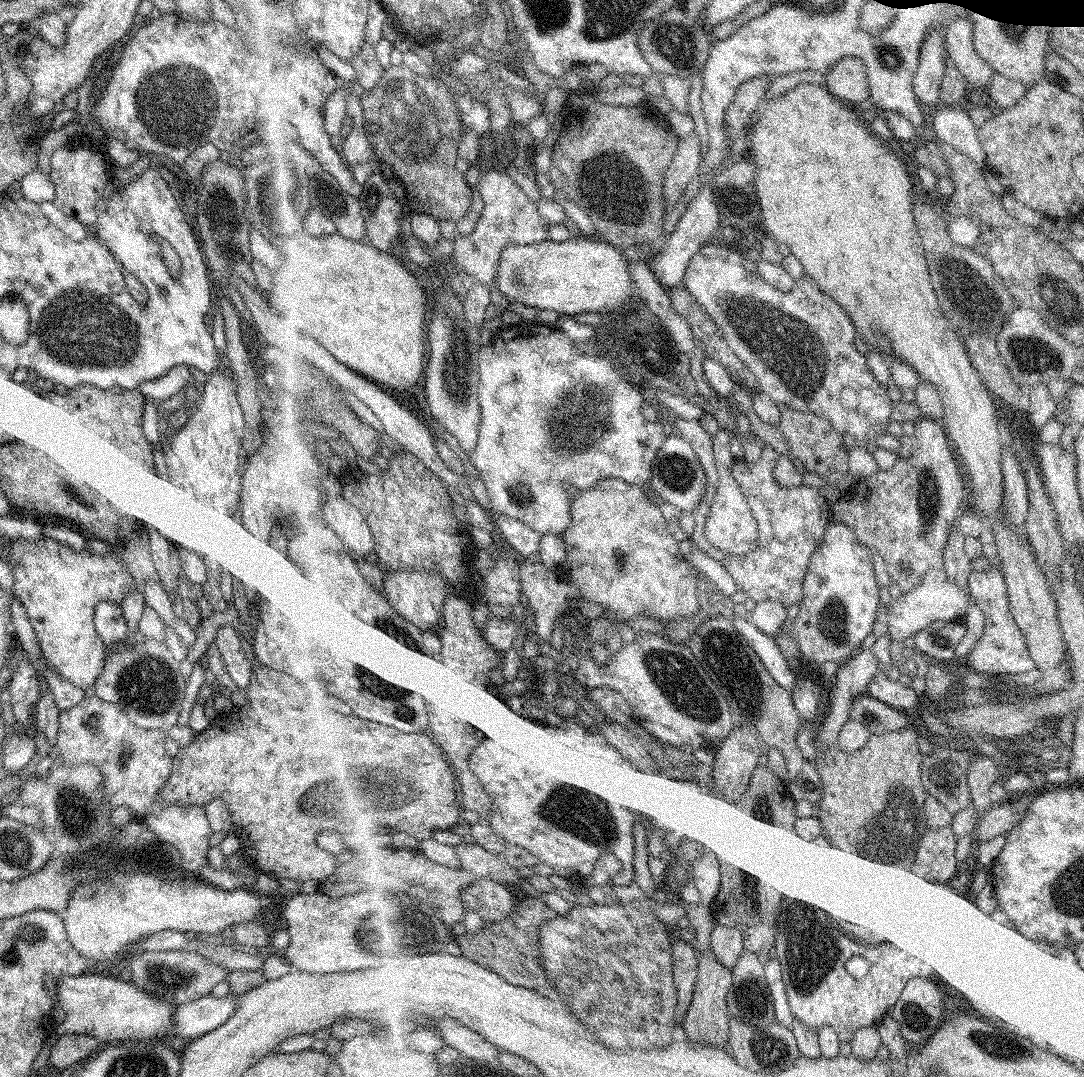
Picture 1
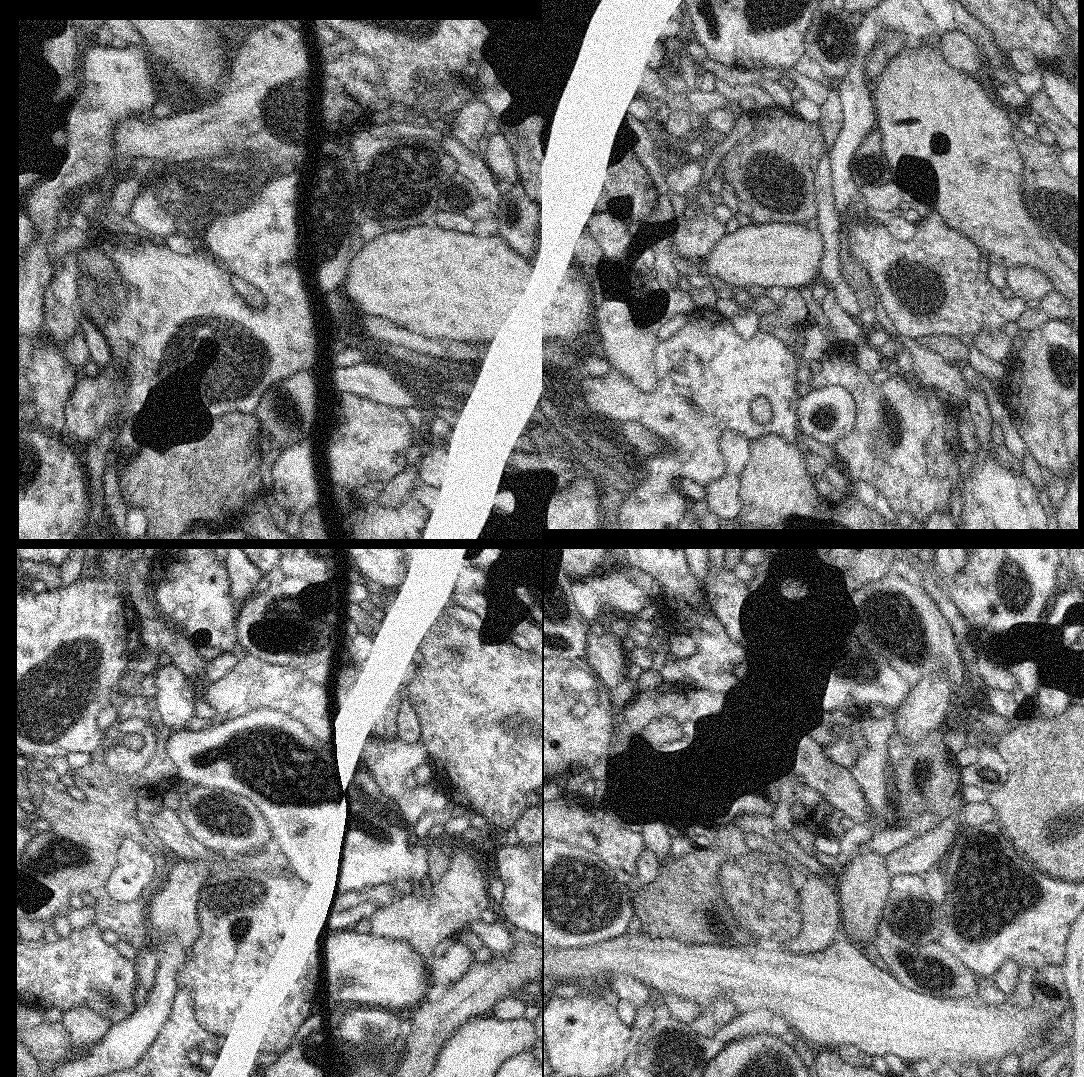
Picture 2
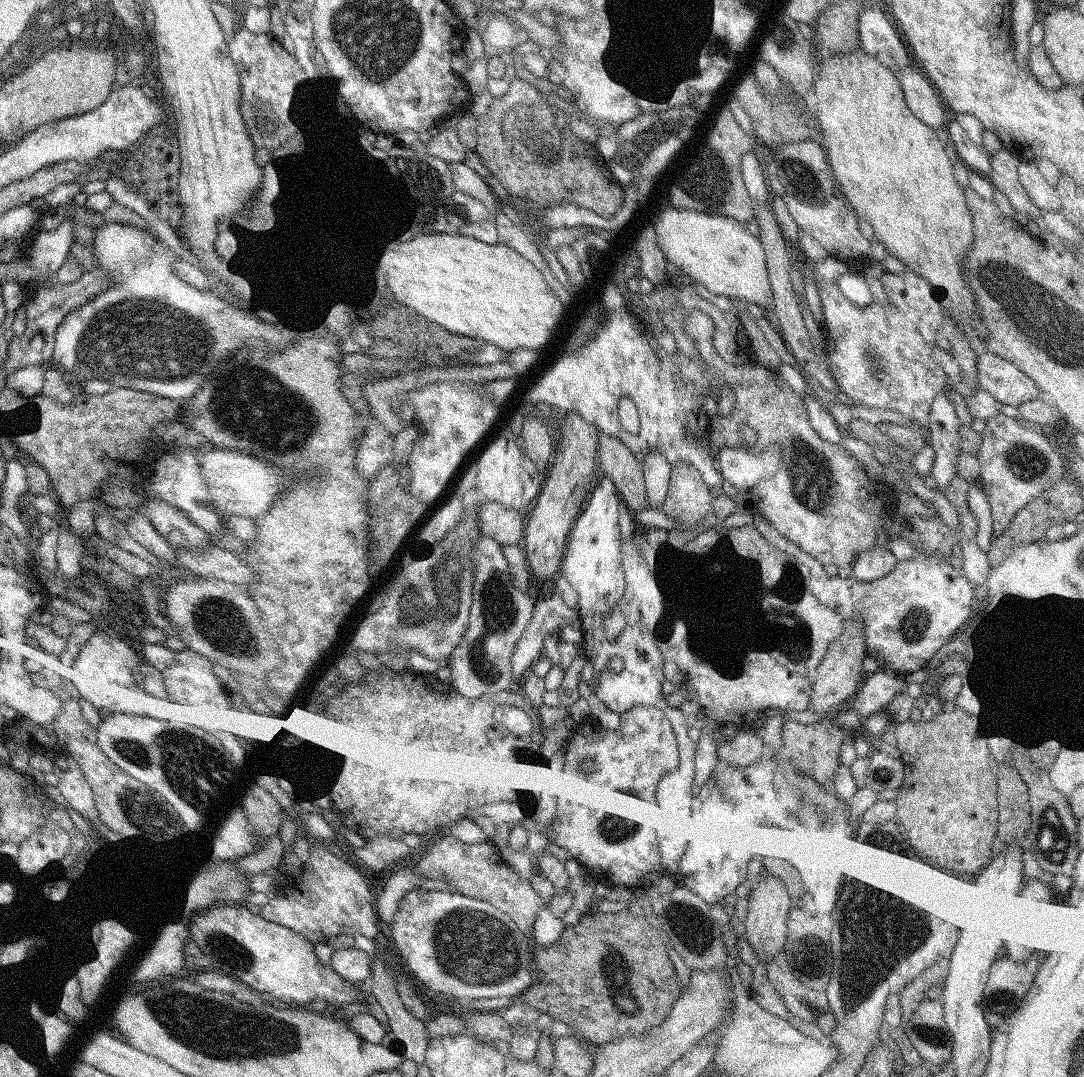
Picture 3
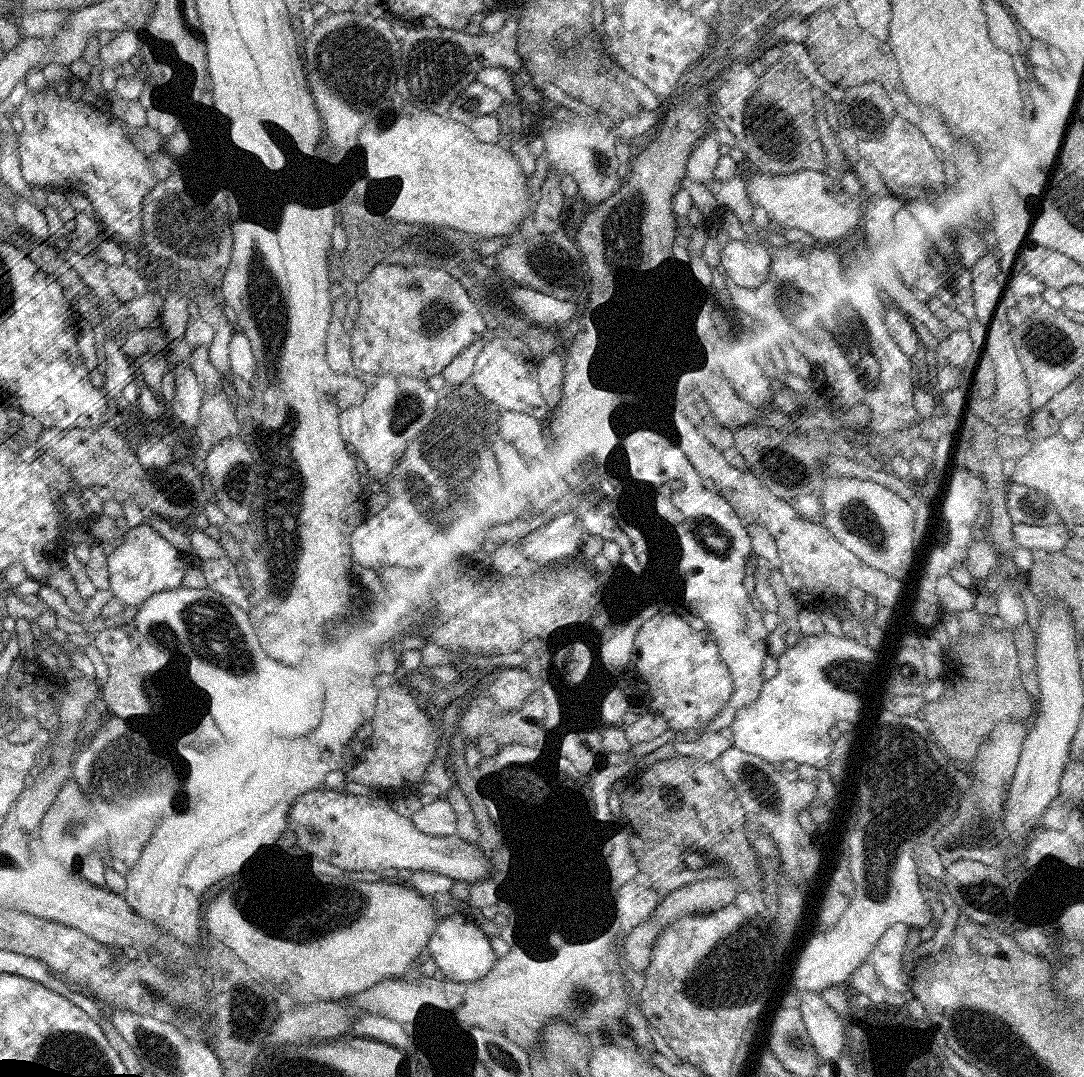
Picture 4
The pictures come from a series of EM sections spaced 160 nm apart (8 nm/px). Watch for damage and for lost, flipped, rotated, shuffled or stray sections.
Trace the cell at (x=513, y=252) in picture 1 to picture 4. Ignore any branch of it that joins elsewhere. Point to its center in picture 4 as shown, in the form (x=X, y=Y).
(x=809, y=201)

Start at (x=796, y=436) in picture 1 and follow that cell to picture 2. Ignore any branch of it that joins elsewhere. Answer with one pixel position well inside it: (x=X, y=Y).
(x=952, y=349)

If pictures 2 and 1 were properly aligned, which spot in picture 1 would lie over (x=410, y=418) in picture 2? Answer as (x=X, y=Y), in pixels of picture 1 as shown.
(x=319, y=444)

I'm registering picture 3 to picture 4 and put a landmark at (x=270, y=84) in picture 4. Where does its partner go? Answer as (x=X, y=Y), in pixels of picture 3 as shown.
(x=248, y=200)

